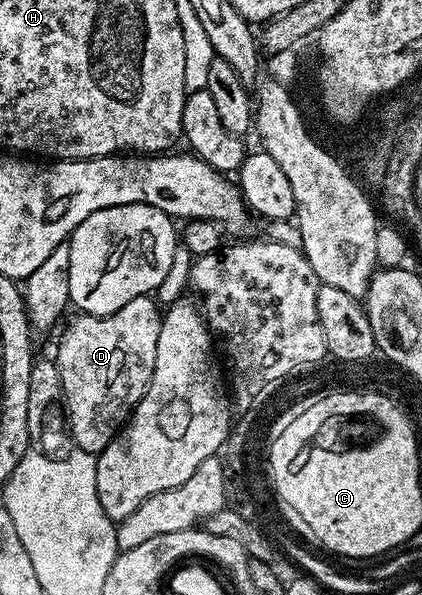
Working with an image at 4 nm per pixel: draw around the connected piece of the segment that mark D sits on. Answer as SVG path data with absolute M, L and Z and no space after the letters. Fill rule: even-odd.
M155 296L130 299L126 307L118 307L105 317L89 313L76 315L68 330L60 337L54 360L58 375L62 375L62 409L70 426L70 437L75 448L99 455L127 426L132 410L143 399L154 375L154 359L158 359L158 331L162 320L161 306L156 306Z

